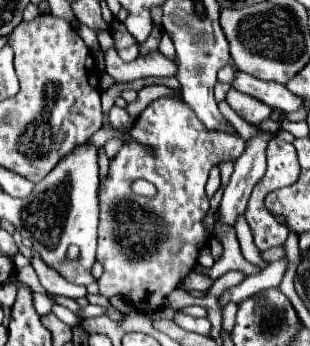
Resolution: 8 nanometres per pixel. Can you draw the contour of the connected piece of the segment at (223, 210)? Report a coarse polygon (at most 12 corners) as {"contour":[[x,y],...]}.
{"contour":[[273,134],[247,140],[219,204],[221,224],[235,228],[253,186],[265,174]]}

